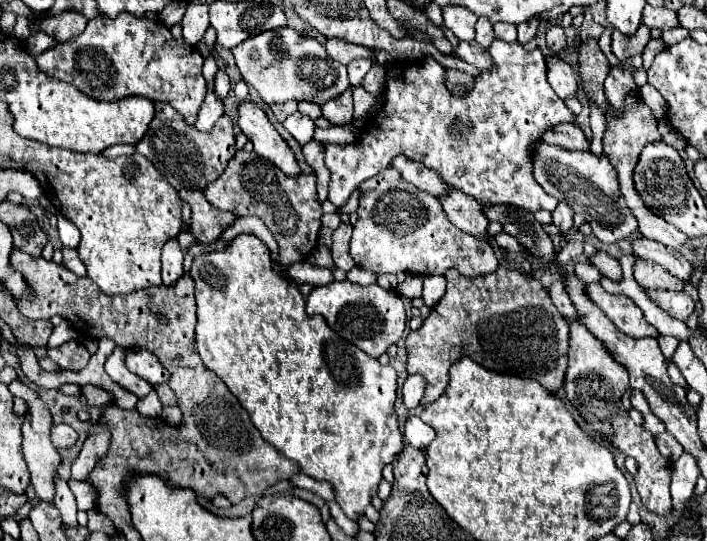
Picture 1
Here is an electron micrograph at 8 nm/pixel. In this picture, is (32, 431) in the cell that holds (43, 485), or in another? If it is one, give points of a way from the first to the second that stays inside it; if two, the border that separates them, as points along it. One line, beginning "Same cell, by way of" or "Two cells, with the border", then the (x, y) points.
Same cell, by way of (42, 459)

